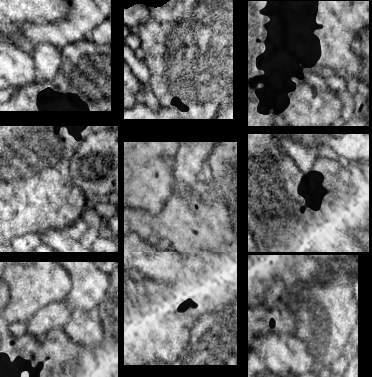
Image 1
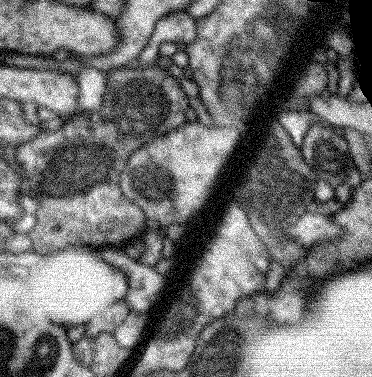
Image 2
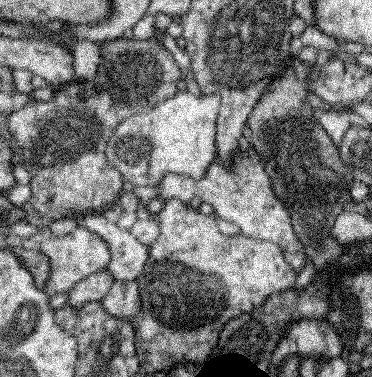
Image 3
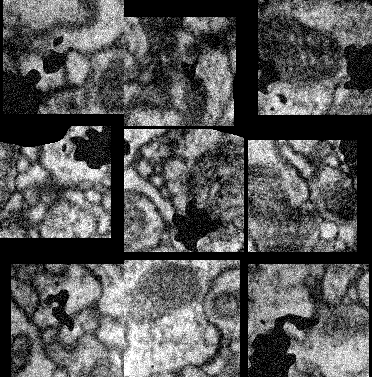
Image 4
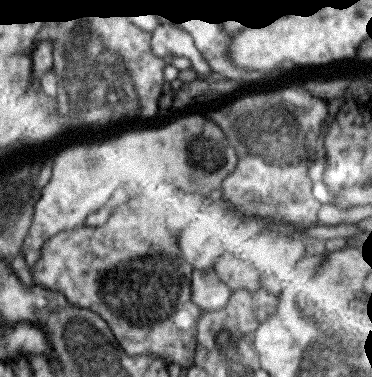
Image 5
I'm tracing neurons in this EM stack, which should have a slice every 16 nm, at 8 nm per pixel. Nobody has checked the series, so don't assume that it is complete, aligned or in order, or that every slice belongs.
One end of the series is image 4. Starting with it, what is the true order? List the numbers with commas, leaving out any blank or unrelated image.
4, 1, 3, 2, 5

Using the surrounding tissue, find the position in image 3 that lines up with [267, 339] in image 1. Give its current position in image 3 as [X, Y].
[298, 323]

